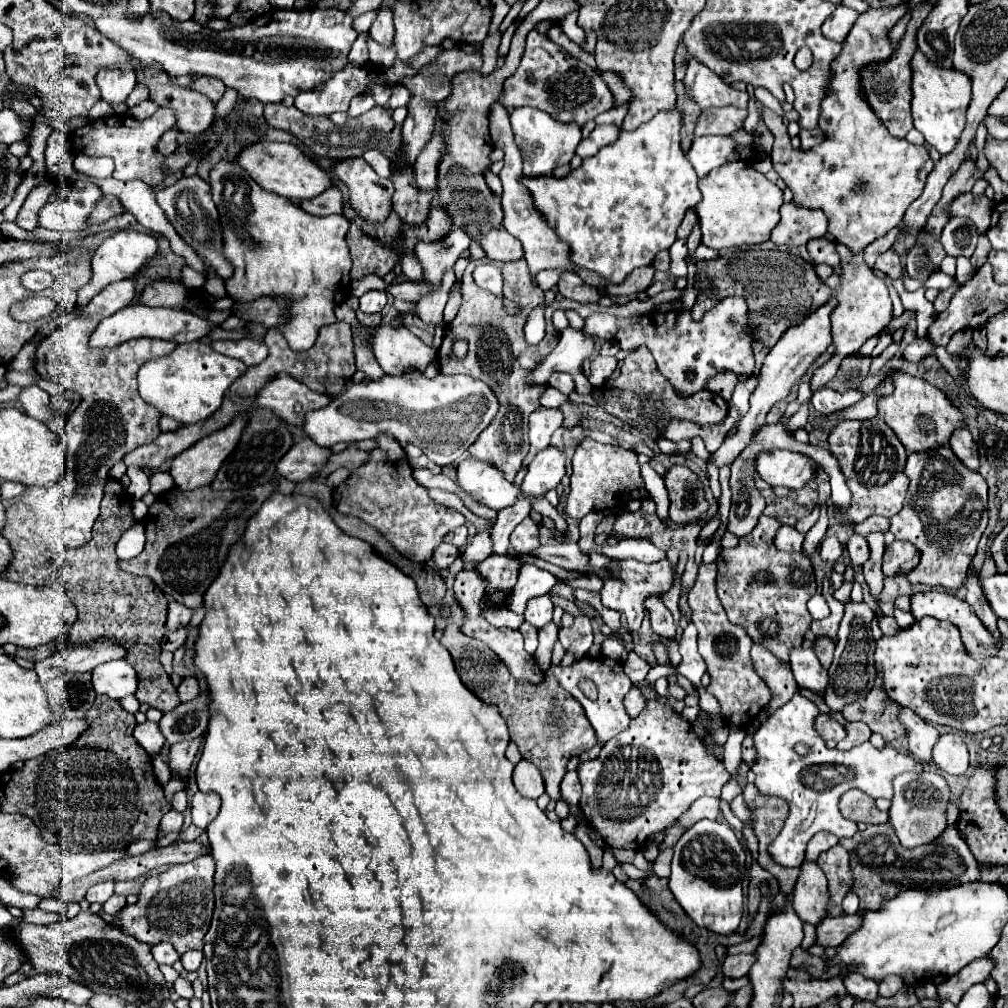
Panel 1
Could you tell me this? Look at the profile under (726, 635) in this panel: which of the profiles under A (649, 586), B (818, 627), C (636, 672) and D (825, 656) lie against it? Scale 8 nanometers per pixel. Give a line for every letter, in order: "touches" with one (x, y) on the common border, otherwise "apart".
A: apart
B: apart
C: apart
D: apart

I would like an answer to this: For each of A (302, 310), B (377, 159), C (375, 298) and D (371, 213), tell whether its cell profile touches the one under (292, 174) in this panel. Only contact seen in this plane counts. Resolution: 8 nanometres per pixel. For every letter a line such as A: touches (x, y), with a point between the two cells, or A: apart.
A: touches (258, 184)
B: apart
C: apart
D: touches (331, 176)

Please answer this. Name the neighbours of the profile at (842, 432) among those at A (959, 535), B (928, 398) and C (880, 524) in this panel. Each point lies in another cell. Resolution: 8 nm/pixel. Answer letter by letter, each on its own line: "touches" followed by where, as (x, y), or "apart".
A: touches (907, 487)
B: touches (893, 432)
C: touches (868, 517)

